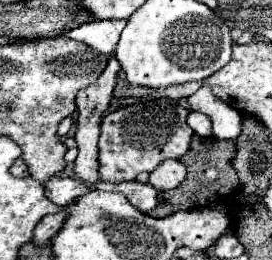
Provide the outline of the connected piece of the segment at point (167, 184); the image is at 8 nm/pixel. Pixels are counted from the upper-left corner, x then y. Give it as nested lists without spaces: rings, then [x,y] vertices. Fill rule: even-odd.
[[[166,159],[150,173],[150,185],[154,185],[158,191],[168,191],[178,187],[186,179],[186,167],[178,159]]]

